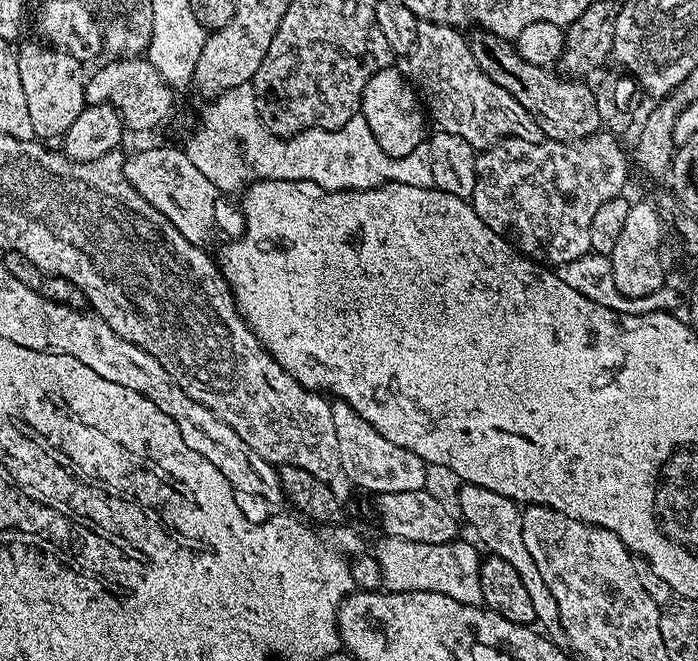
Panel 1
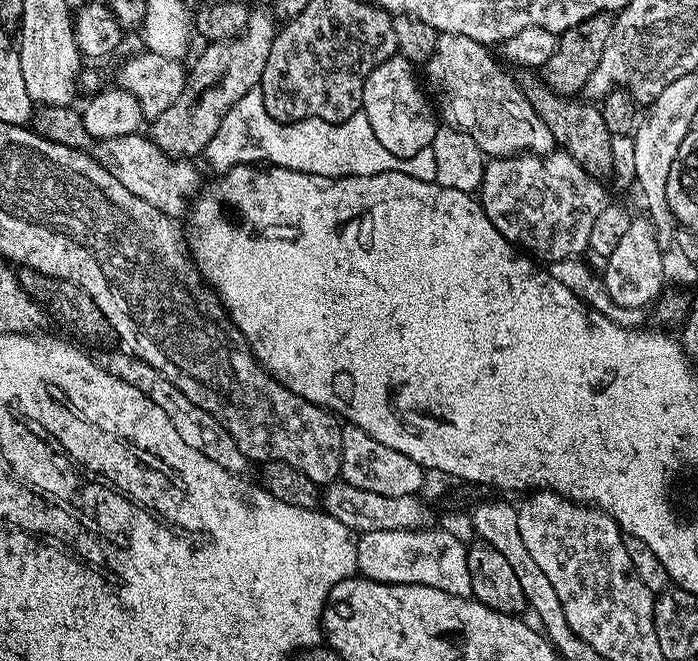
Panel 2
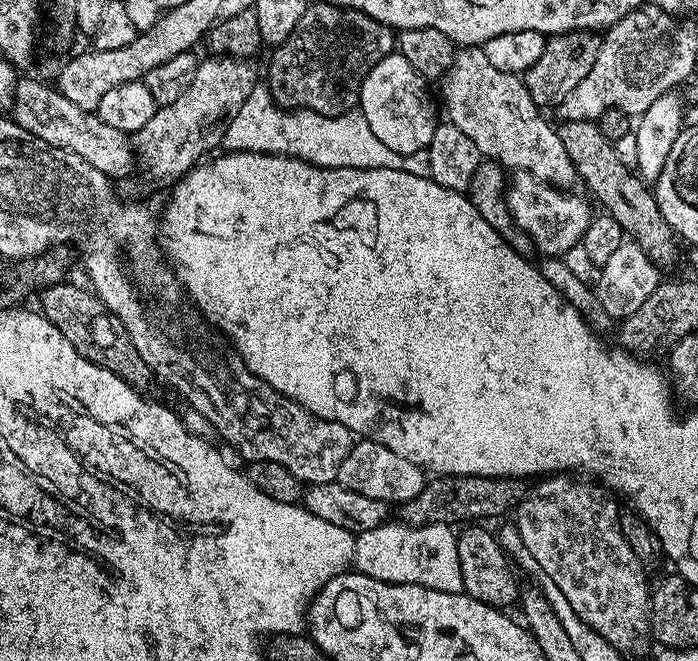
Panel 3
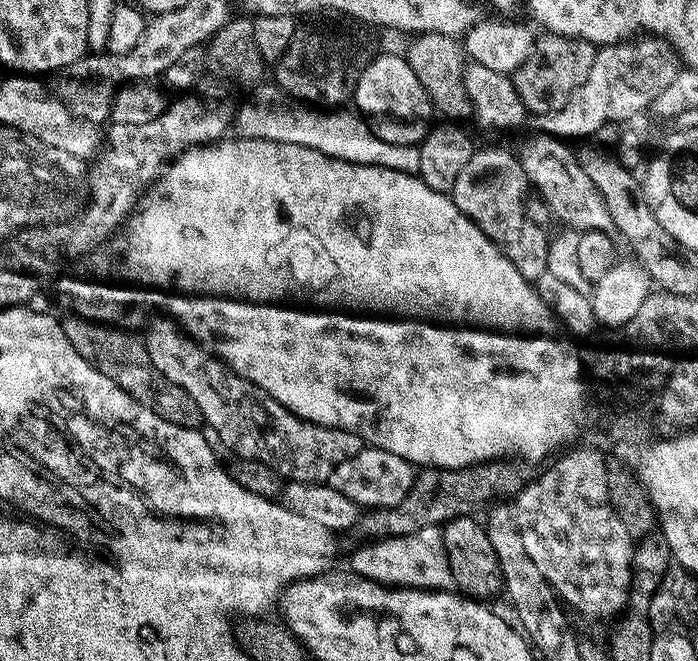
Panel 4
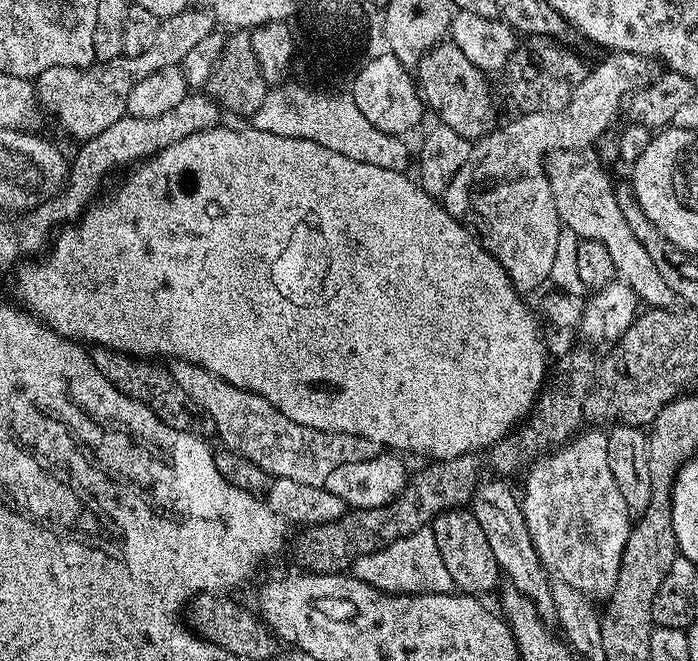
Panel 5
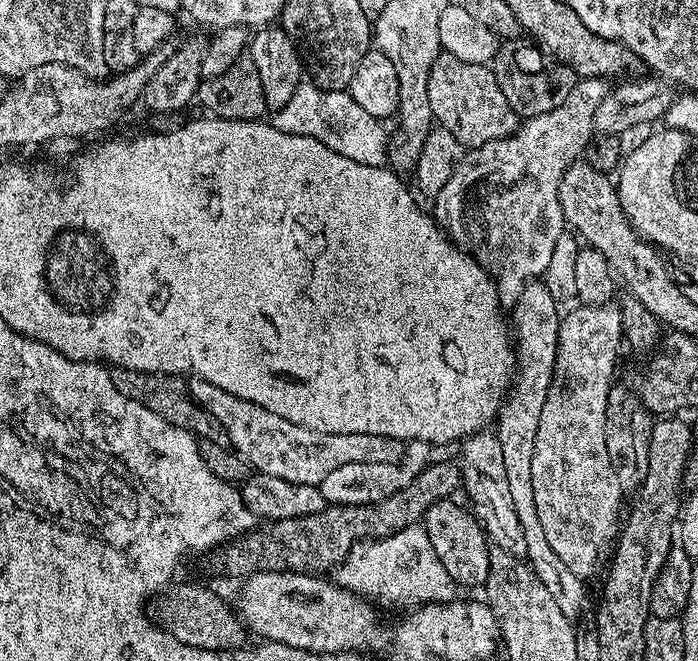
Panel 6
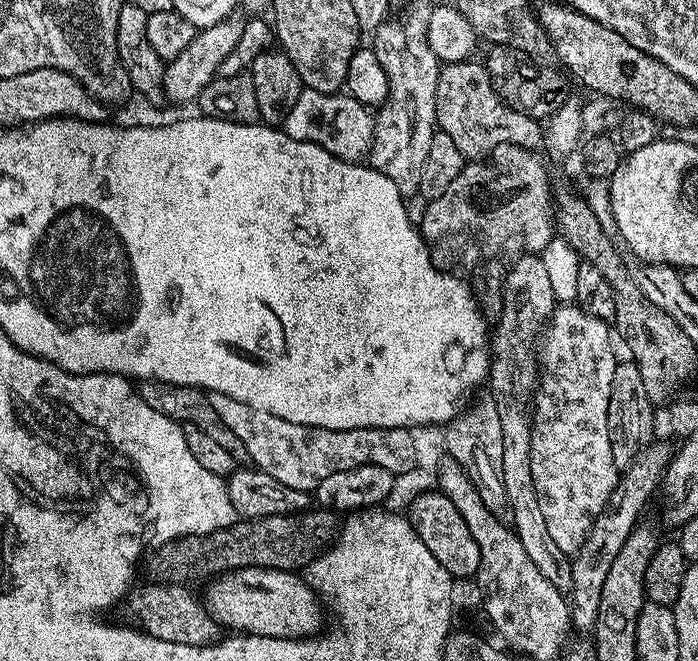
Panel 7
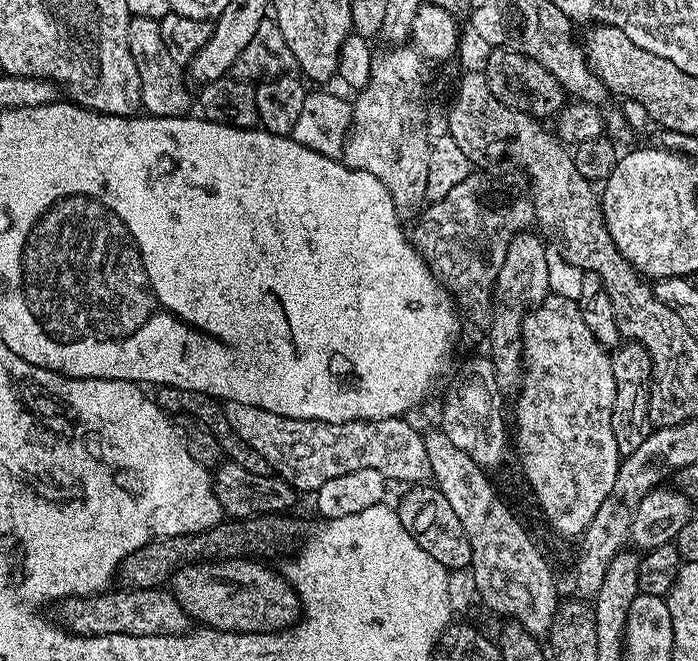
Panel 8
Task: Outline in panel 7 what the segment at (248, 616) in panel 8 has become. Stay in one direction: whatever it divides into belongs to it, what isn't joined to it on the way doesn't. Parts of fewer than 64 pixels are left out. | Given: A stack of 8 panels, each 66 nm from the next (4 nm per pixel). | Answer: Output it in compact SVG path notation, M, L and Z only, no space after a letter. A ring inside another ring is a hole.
M244 568L224 572L207 581L208 589L202 592L204 608L220 623L221 629L231 630L236 634L273 636L287 640L311 638L321 631L320 623L324 620L325 609L322 607L321 597L308 585L307 579L300 577L299 580L298 577L300 576L295 571L270 568Z

